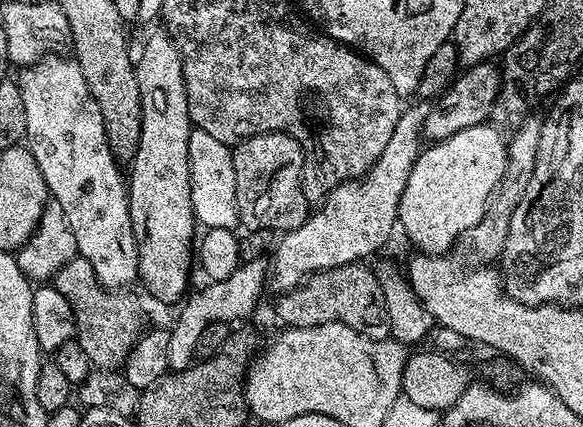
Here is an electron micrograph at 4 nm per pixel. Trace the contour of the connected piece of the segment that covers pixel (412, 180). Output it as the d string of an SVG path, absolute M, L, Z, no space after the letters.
M490 122L473 125L469 129L461 129L461 133L453 133L453 137L440 139L424 146L420 150L417 161L413 165L413 173L409 173L409 181L405 181L405 193L401 193L398 226L407 234L409 242L415 246L416 252L424 255L447 255L454 243L460 242L461 236L485 214L489 205L489 197L493 189L501 181L501 173L505 173L508 140Z

